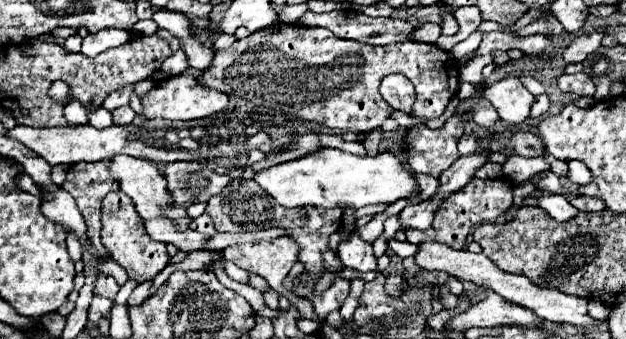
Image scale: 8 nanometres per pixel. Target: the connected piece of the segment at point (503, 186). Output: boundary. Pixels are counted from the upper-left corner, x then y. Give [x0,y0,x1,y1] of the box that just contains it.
[407,177,513,249]

